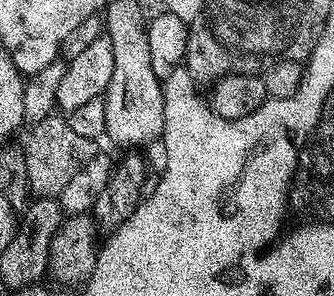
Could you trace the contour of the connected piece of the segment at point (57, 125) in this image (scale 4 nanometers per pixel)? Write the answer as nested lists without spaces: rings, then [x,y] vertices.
[[[58,113],[46,115],[29,130],[30,136],[24,142],[24,150],[30,194],[40,199],[57,199],[60,193],[64,193],[64,185],[68,185],[68,181],[72,181],[72,177],[76,177],[76,173],[80,173],[84,164],[95,155],[95,140],[80,137],[80,133],[76,133],[76,129],[72,129],[66,118]]]

